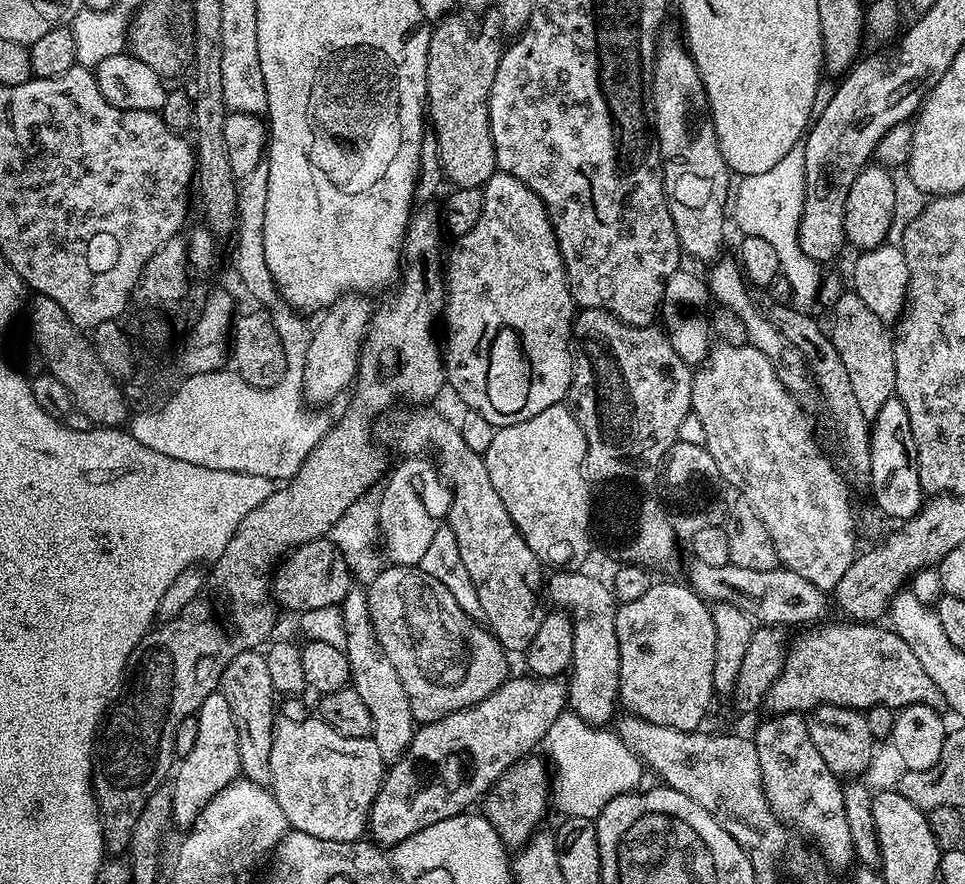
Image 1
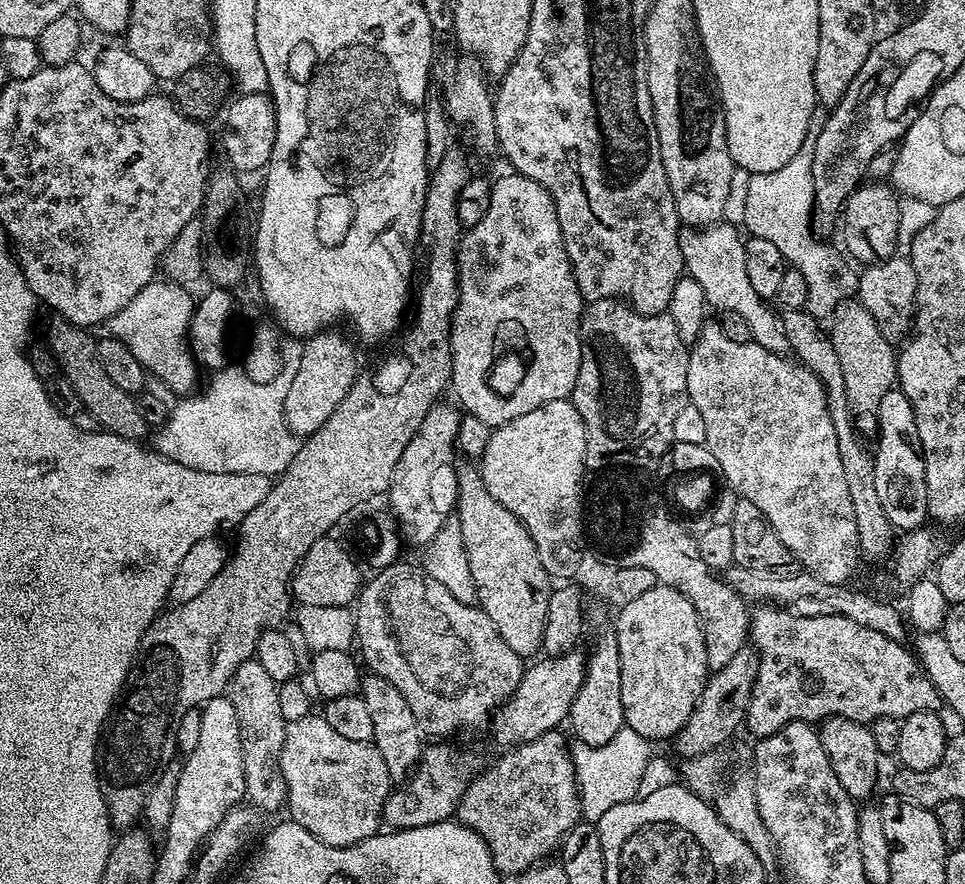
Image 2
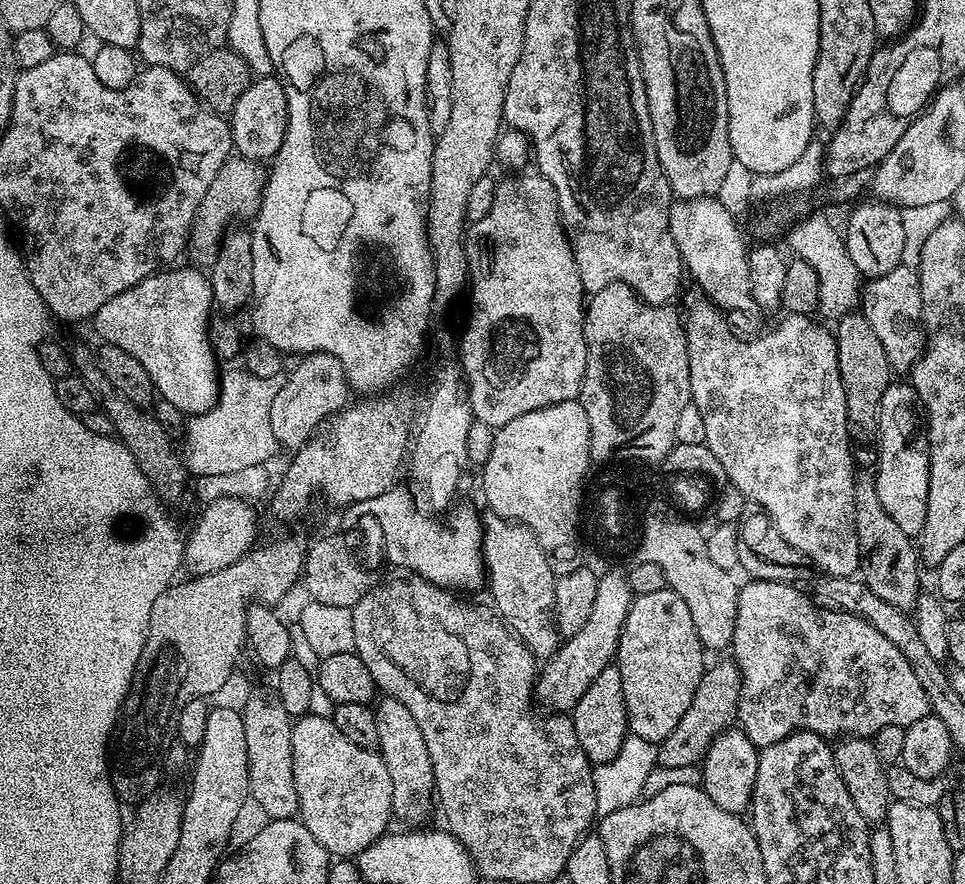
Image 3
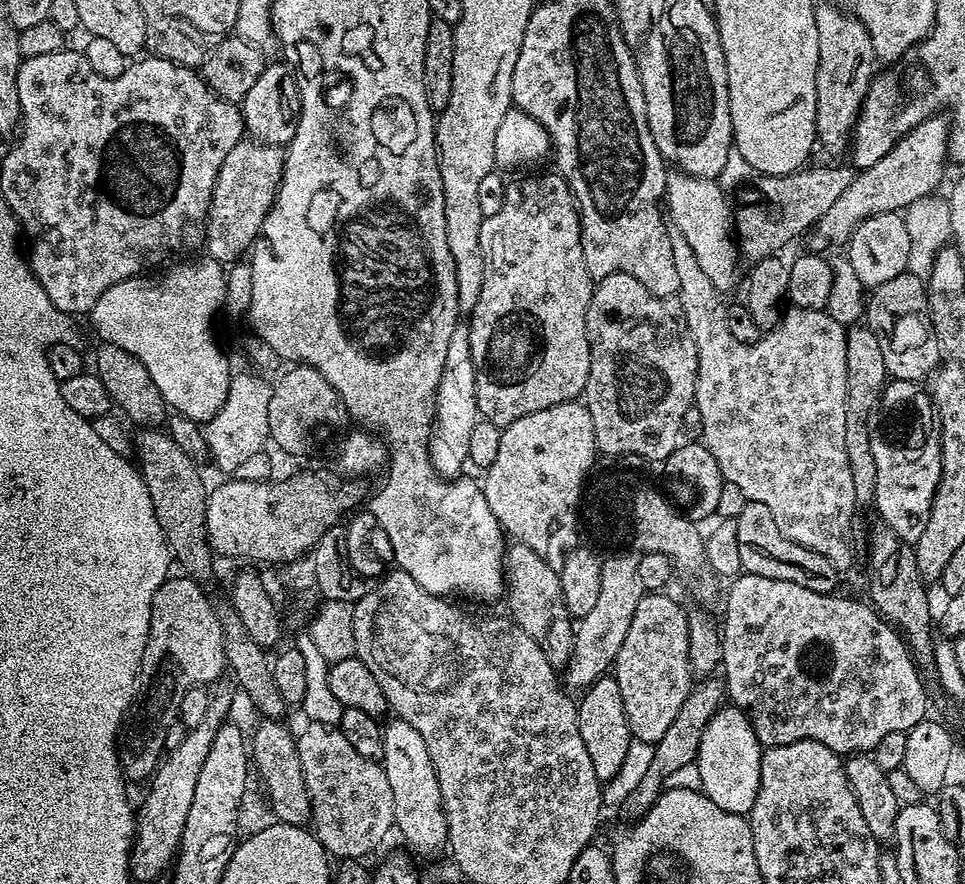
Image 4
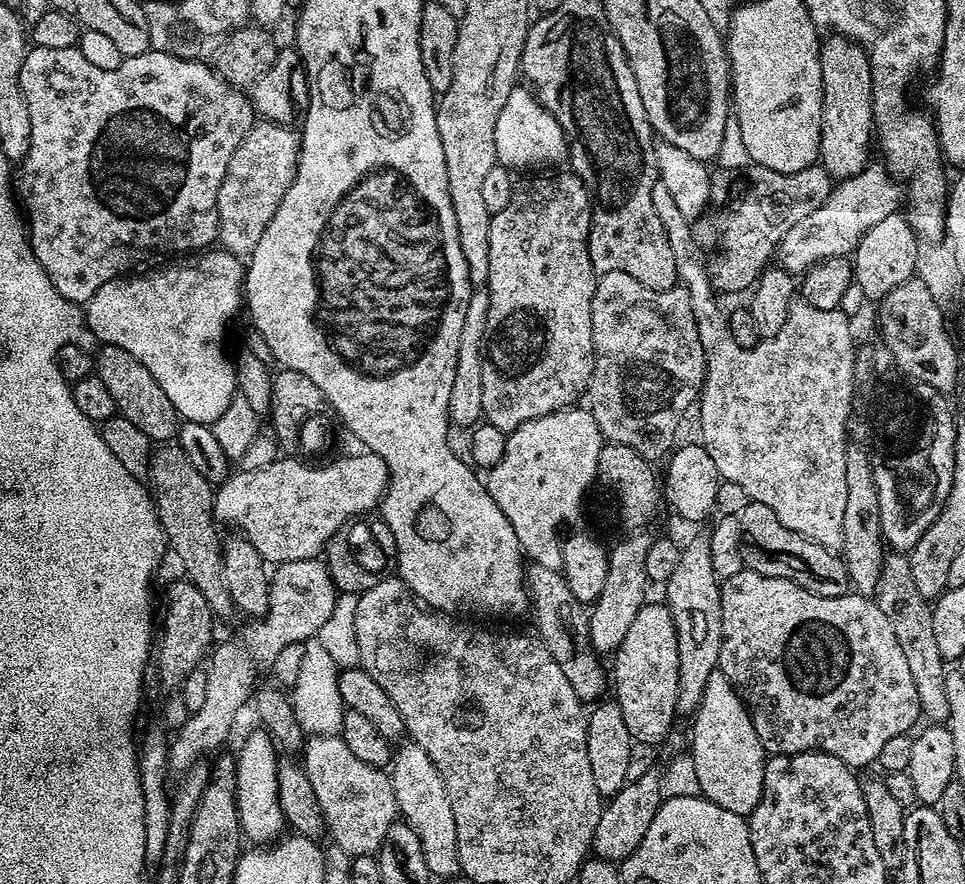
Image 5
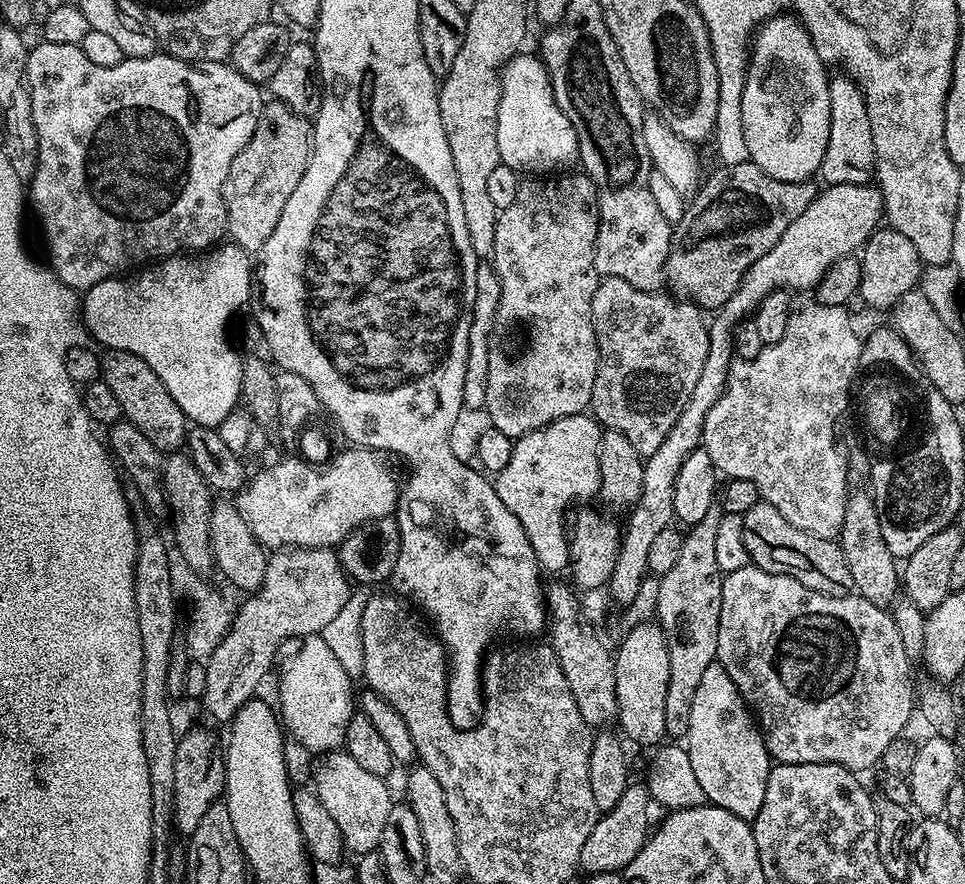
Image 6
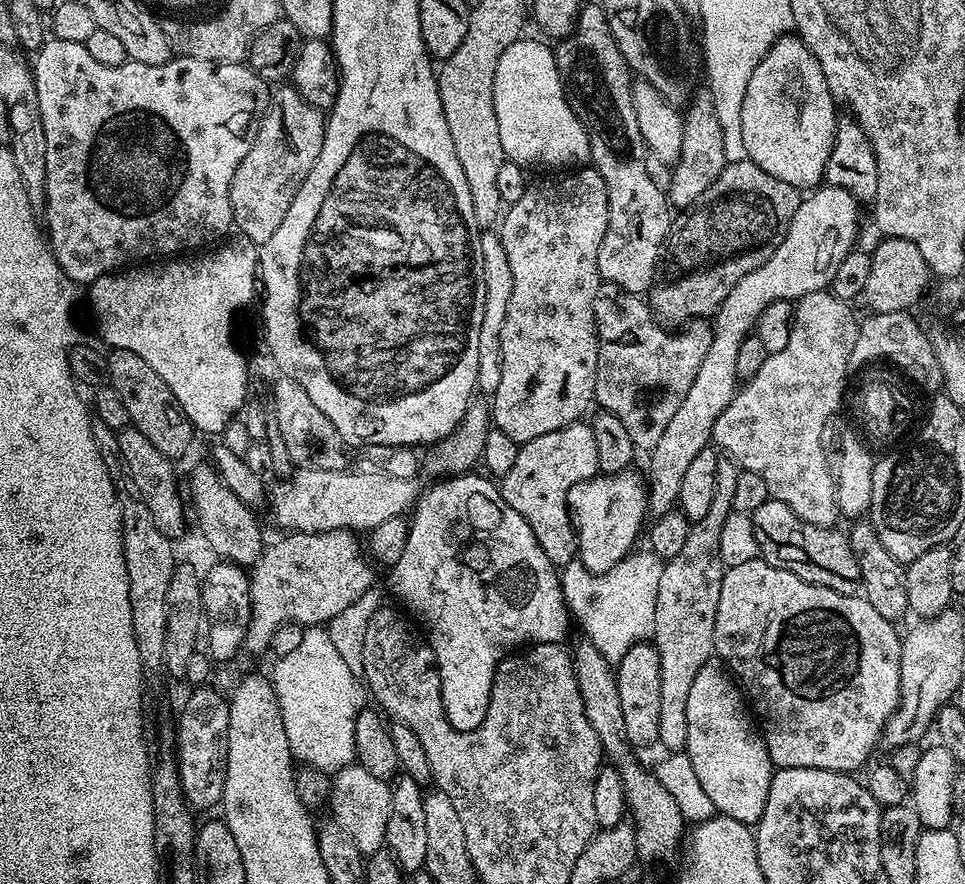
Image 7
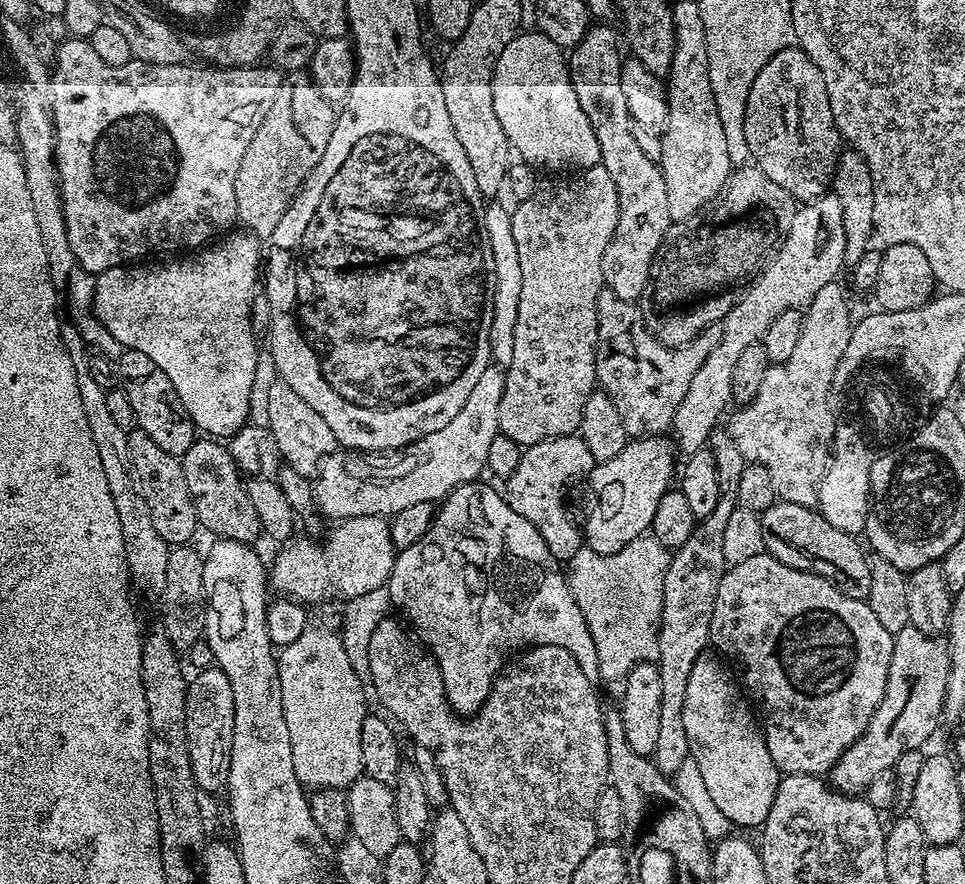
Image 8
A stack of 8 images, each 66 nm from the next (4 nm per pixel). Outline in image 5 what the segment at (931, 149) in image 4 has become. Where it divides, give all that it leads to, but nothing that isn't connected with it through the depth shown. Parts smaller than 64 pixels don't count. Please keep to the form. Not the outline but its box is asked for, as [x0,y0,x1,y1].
[778,166,902,274]

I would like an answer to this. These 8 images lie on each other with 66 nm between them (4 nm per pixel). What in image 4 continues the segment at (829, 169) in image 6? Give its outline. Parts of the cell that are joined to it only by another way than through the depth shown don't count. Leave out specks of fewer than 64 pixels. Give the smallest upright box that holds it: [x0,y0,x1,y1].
[816,4,878,155]

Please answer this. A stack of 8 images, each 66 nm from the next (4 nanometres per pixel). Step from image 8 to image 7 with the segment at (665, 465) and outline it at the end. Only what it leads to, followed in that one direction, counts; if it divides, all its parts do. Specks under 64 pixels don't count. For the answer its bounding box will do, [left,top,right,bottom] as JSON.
[568,470,649,572]

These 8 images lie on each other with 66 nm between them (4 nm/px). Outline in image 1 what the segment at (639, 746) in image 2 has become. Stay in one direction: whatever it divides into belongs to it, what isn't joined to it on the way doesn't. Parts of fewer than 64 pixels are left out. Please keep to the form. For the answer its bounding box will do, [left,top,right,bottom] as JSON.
[542,710,646,820]

